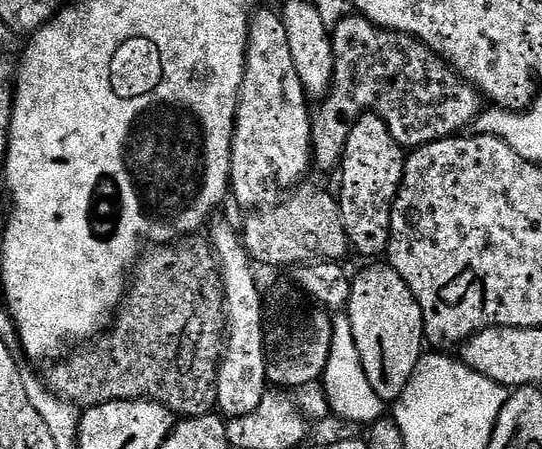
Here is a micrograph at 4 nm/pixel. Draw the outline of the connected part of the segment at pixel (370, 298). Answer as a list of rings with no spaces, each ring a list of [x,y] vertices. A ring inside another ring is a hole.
[[[369,263],[358,277],[352,278],[347,298],[347,320],[367,383],[375,391],[378,402],[396,402],[405,390],[417,362],[423,356],[425,324],[417,297],[411,295],[407,283],[388,263]]]

